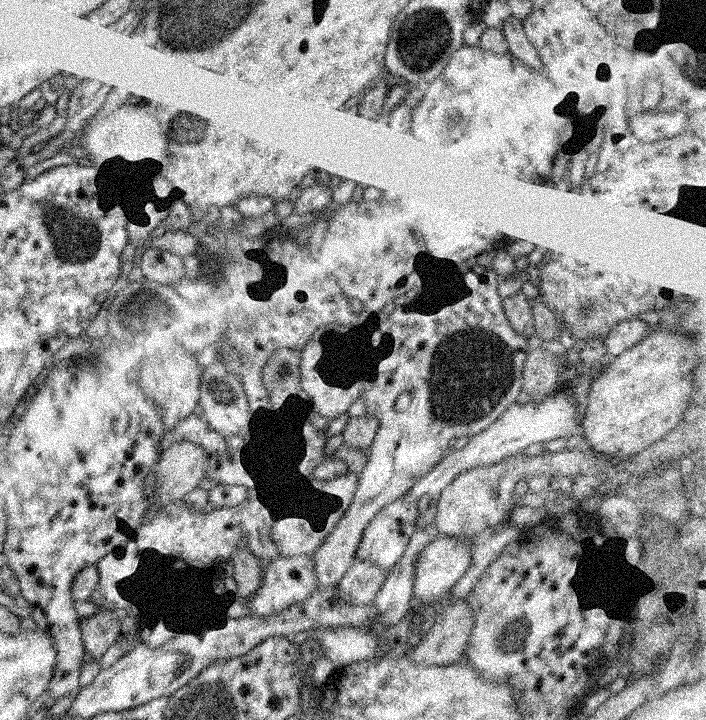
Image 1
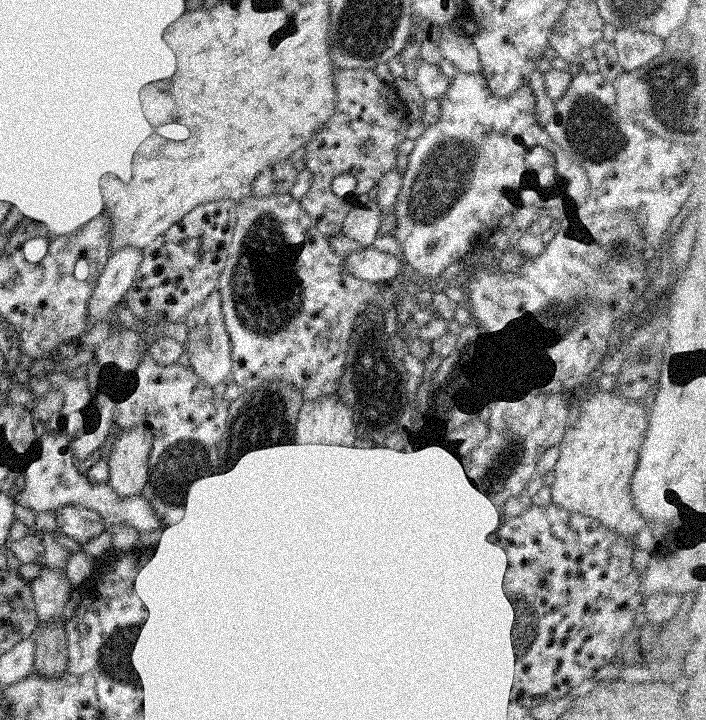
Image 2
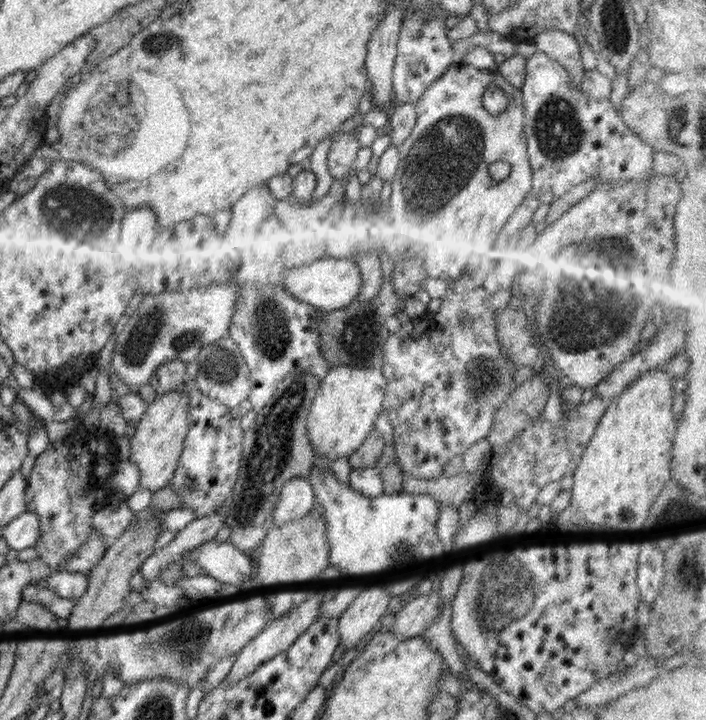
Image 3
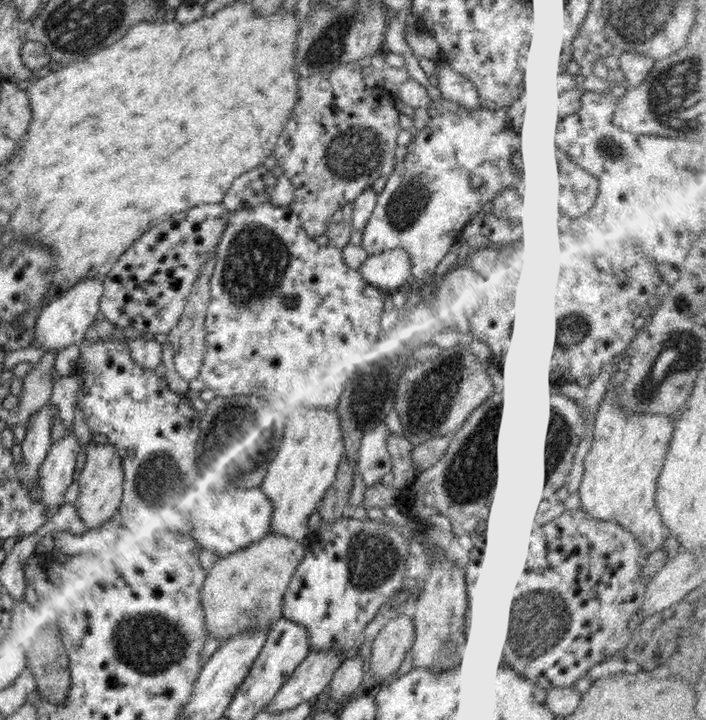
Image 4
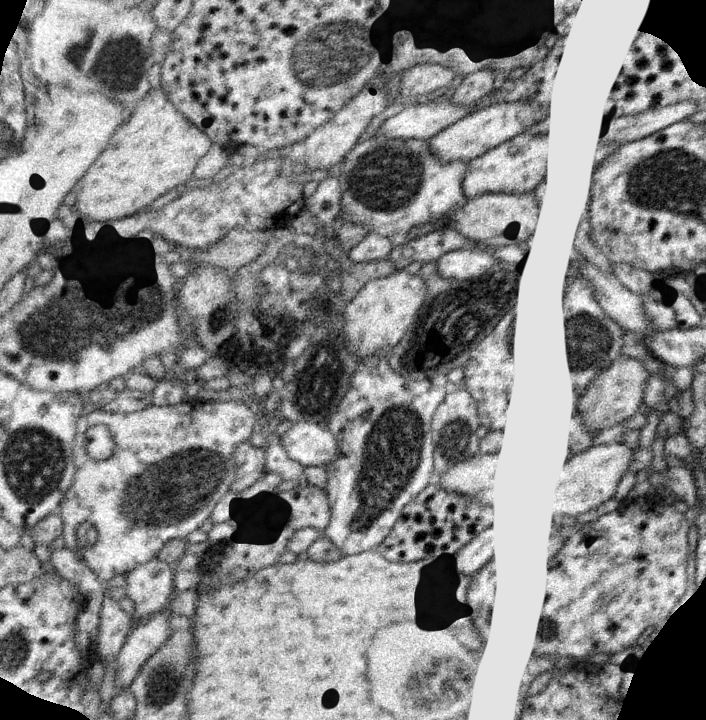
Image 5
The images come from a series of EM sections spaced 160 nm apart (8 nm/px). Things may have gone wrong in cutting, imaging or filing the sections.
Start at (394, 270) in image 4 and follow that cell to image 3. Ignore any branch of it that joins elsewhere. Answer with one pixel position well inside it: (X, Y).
(330, 284)

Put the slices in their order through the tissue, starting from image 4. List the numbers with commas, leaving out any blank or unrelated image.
4, 2, 5, 3, 1

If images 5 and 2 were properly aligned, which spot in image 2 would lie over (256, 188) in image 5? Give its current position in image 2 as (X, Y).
(494, 476)

